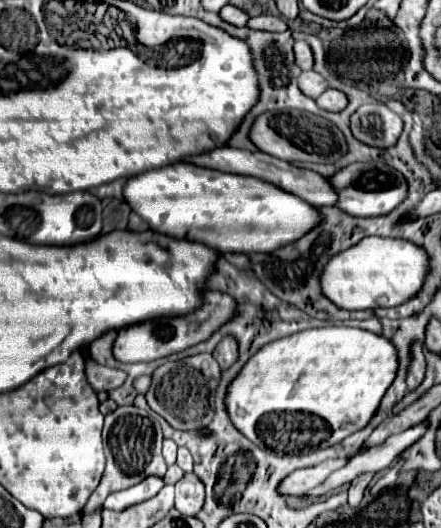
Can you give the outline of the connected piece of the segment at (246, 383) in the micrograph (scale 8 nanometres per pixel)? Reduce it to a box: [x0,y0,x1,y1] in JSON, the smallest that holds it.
[225,328,397,446]

